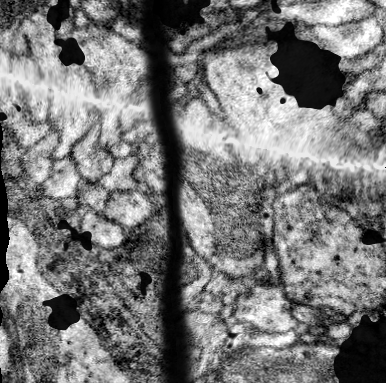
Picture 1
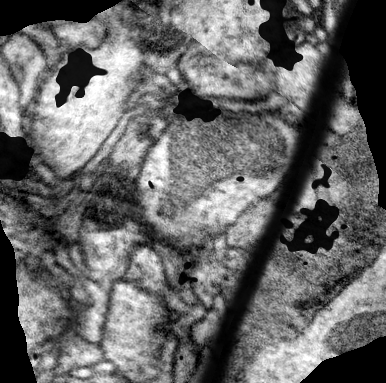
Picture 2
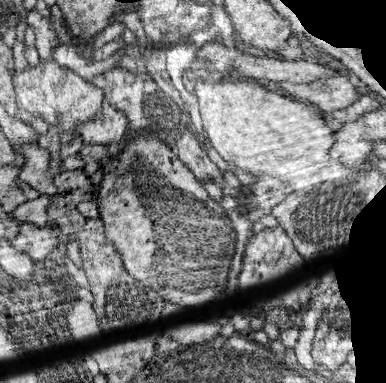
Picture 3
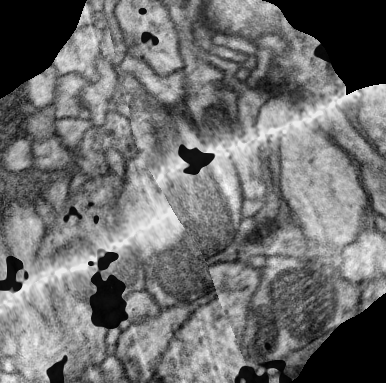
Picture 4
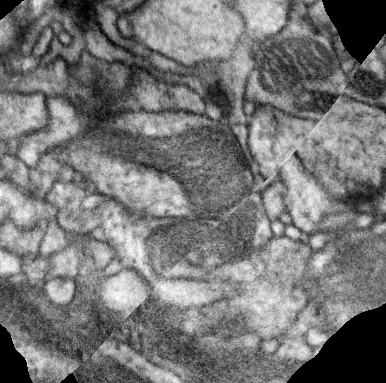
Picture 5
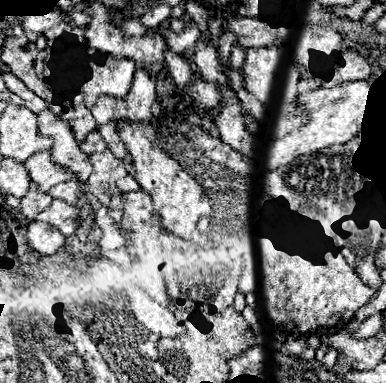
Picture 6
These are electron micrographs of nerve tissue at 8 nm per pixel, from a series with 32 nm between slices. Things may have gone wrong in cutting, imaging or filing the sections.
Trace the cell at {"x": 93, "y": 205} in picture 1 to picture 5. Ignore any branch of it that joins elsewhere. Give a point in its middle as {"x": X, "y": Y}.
{"x": 35, "y": 269}

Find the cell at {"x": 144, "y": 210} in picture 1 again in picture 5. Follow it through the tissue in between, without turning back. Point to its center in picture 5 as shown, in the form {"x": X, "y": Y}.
{"x": 66, "y": 263}

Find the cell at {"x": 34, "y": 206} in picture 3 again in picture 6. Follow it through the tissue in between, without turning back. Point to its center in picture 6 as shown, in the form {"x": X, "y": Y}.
{"x": 69, "y": 192}

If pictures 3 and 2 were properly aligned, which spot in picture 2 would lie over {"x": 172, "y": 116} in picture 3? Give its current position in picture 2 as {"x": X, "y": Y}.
{"x": 105, "y": 191}

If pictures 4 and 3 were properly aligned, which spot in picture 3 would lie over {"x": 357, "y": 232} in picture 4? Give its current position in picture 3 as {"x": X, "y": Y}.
{"x": 328, "y": 136}

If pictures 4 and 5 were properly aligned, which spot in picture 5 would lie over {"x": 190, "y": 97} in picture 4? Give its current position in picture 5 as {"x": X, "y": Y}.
{"x": 80, "y": 103}

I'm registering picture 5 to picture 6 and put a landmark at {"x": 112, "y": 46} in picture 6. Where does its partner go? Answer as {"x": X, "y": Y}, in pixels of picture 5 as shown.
{"x": 15, "y": 86}

